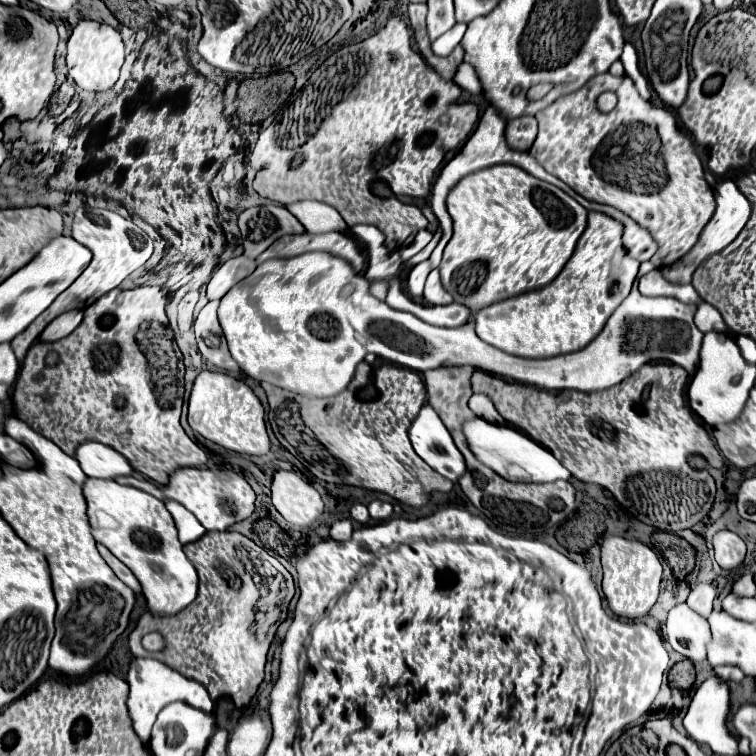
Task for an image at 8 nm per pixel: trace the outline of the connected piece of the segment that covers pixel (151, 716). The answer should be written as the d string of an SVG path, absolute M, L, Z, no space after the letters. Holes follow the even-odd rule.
M168 666L166 668L138 668L138 670L128 670L128 684L130 684L130 698L128 698L128 711L133 721L133 728L136 730L136 734L140 736L140 740L146 744L150 740L150 730L152 730L152 724L156 720L156 714L170 702L176 702L176 700L182 700L194 708L200 708L204 712L212 712L214 710L214 704L206 692L206 688L198 682L192 682L188 678L184 678L182 674L178 672L172 672ZM132 672L138 674L138 686L132 686L134 682L130 682L130 676Z

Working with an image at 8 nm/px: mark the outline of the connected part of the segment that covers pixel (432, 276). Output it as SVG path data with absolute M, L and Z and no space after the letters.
M432 270L428 274L428 280L426 280L426 286L424 286L424 298L430 302L430 304L450 304L452 302L452 296L442 288L440 284L440 276L438 276L438 270Z

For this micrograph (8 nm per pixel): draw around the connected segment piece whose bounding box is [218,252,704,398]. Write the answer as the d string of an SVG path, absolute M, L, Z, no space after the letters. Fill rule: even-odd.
M308 252L296 258L284 258L284 260L272 258L272 260L262 262L248 278L244 278L230 292L226 292L218 308L218 318L224 330L224 336L228 340L232 358L238 362L238 366L248 376L252 376L258 382L270 382L278 388L284 388L284 390L290 390L302 396L328 398L328 396L340 394L348 386L348 382L354 376L356 366L364 360L368 352L382 356L390 362L396 362L400 366L406 366L410 370L416 370L416 372L426 372L438 366L470 364L478 370L484 370L496 376L508 376L508 380L538 386L544 390L564 390L564 388L582 390L582 392L604 390L604 388L610 388L622 382L626 376L636 372L642 364L648 364L652 360L672 362L684 368L692 376L700 360L698 352L700 352L700 344L704 336L692 320L694 310L696 310L695 305L682 304L676 298L668 298L668 296L648 298L648 296L634 292L618 306L618 310L606 322L604 330L586 348L572 352L572 354L554 356L548 360L526 360L526 358L510 356L482 342L474 332L474 324L464 324L460 328L438 328L438 326L418 320L416 316L408 312L394 310L386 302L380 302L378 298L370 296L366 278L358 276L348 262L332 254ZM348 284L352 284L354 290L350 292L350 296L344 296L342 290Z

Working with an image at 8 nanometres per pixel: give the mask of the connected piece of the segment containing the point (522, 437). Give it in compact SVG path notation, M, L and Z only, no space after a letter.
M476 416L476 418L468 420L468 422L464 422L462 432L464 432L468 448L472 450L476 460L480 460L484 466L494 470L496 474L500 474L508 482L536 482L536 484L544 484L544 482L556 482L556 480L570 480L570 476L572 476L552 456L550 450L546 450L544 446L540 446L538 442L534 442L532 438L528 438L526 434L518 432L512 426L492 424L488 420Z

